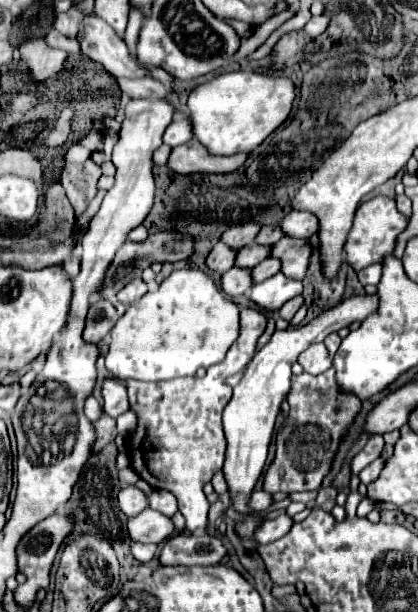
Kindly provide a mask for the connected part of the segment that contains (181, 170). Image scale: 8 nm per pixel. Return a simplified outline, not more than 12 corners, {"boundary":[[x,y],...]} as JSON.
{"boundary":[[198,140],[172,148],[178,174],[230,174],[250,152],[214,156]]}

